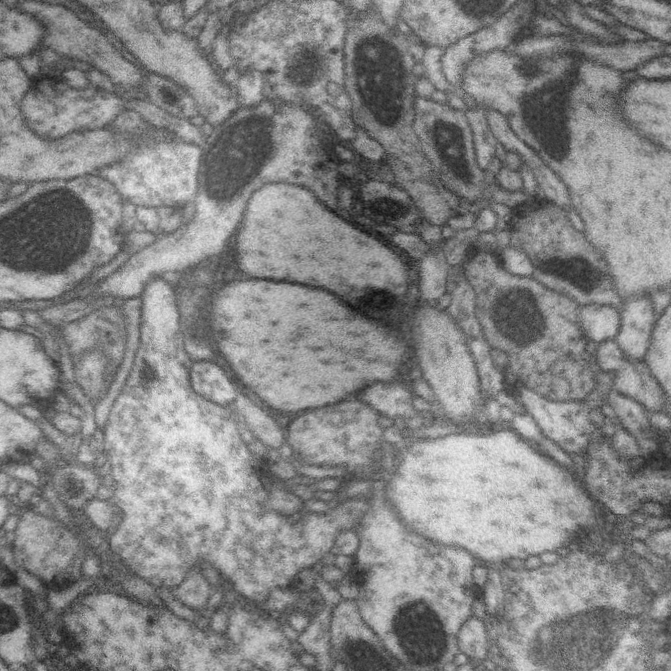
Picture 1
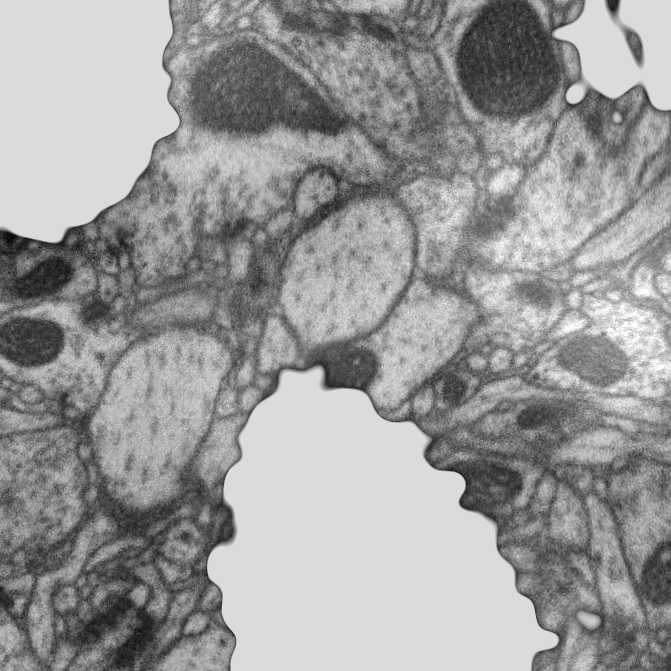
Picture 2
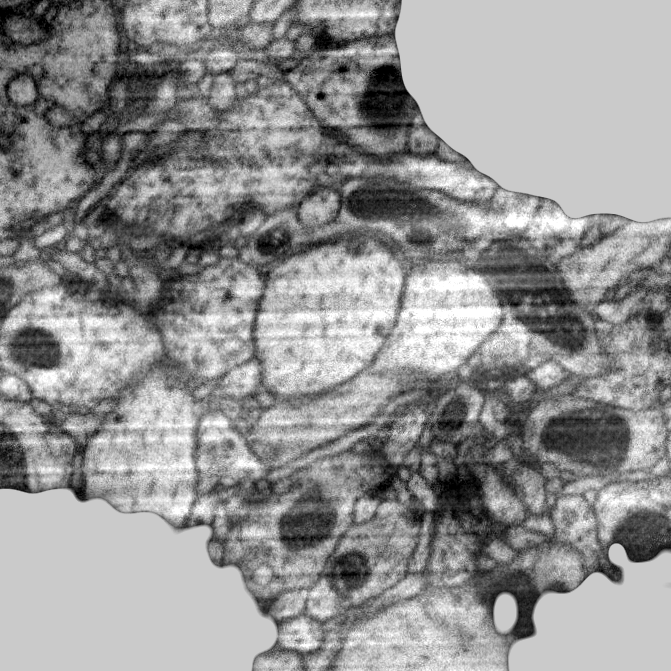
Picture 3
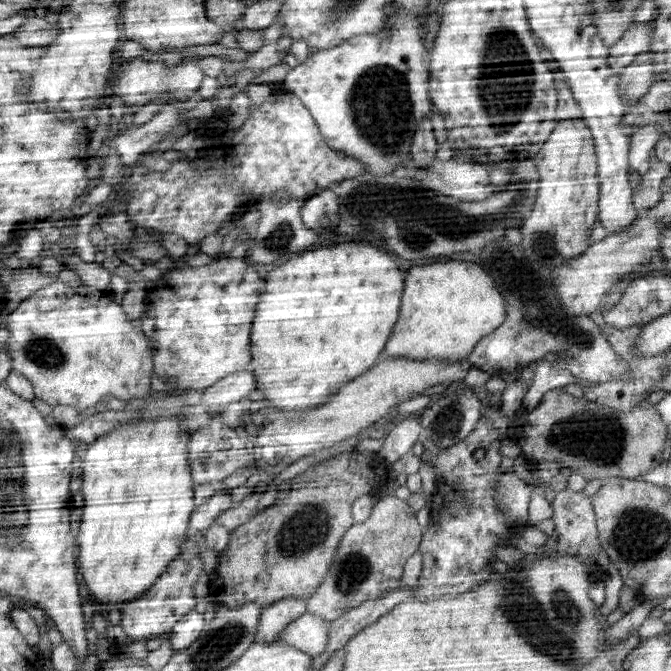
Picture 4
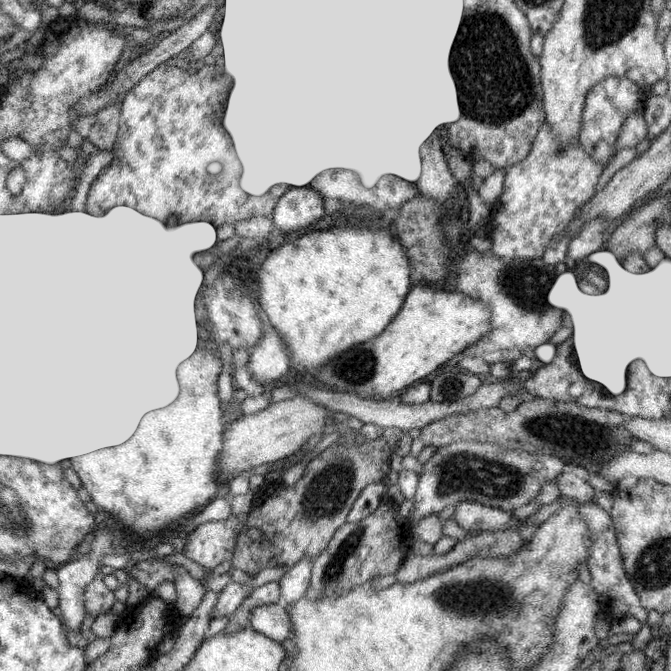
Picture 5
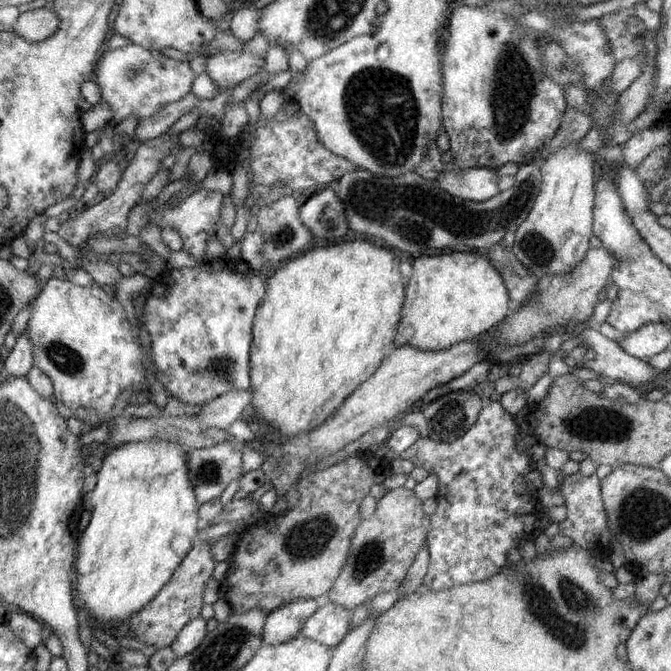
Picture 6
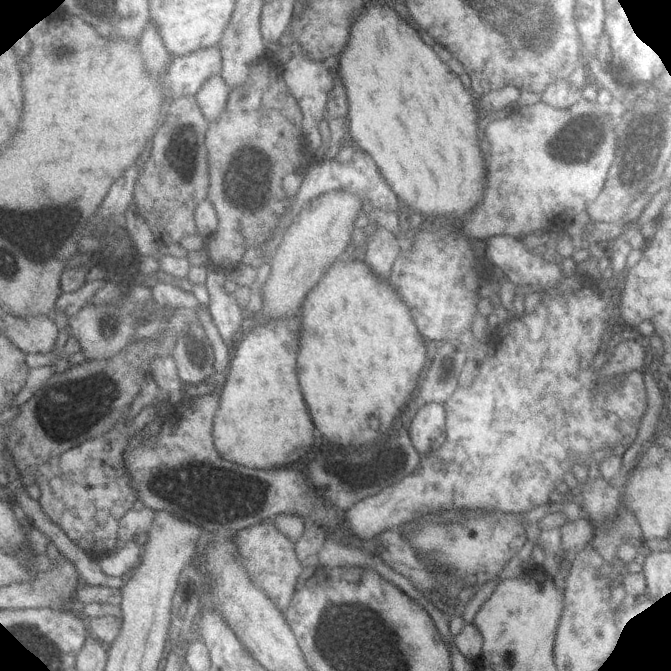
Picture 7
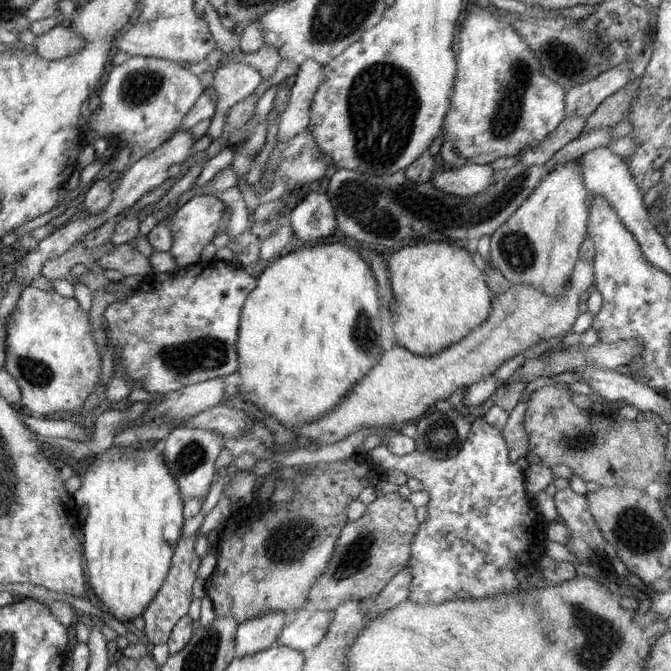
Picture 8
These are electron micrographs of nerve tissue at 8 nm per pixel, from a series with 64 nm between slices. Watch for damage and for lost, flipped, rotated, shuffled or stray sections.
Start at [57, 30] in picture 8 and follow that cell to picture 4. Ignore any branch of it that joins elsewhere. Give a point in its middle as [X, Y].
[36, 32]

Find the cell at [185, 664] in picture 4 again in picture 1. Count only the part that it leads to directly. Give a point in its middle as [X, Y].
[634, 378]

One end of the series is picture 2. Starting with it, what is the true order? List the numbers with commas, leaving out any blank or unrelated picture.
2, 5, 1, 7, 3, 4, 6, 8

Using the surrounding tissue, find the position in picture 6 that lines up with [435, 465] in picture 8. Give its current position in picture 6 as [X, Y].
[438, 451]

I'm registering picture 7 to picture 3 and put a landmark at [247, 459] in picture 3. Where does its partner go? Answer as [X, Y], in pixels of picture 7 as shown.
[331, 184]

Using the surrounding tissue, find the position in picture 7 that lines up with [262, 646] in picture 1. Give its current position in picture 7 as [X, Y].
[656, 276]

